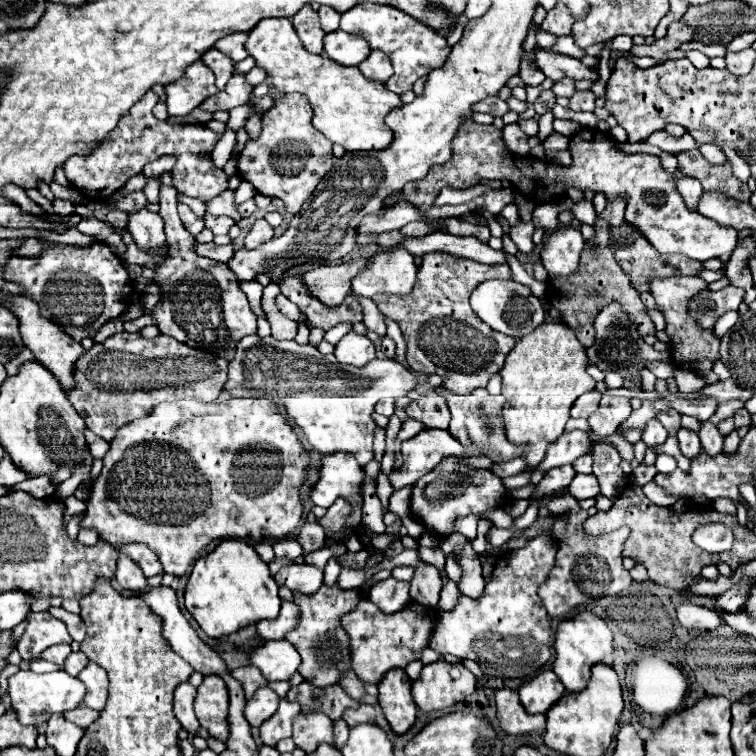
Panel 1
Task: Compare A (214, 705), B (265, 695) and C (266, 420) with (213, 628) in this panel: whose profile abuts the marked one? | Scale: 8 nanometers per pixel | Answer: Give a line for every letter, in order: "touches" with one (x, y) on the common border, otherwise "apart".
A: apart
B: apart
C: touches (232, 539)

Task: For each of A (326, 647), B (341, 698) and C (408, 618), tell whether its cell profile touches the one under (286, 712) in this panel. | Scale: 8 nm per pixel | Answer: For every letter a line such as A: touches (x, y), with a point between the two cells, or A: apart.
A: apart
B: touches (294, 701)
C: apart

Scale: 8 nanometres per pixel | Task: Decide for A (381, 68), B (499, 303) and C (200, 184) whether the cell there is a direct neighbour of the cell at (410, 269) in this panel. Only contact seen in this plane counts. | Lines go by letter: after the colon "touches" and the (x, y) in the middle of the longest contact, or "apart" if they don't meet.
A: apart
B: apart
C: apart

